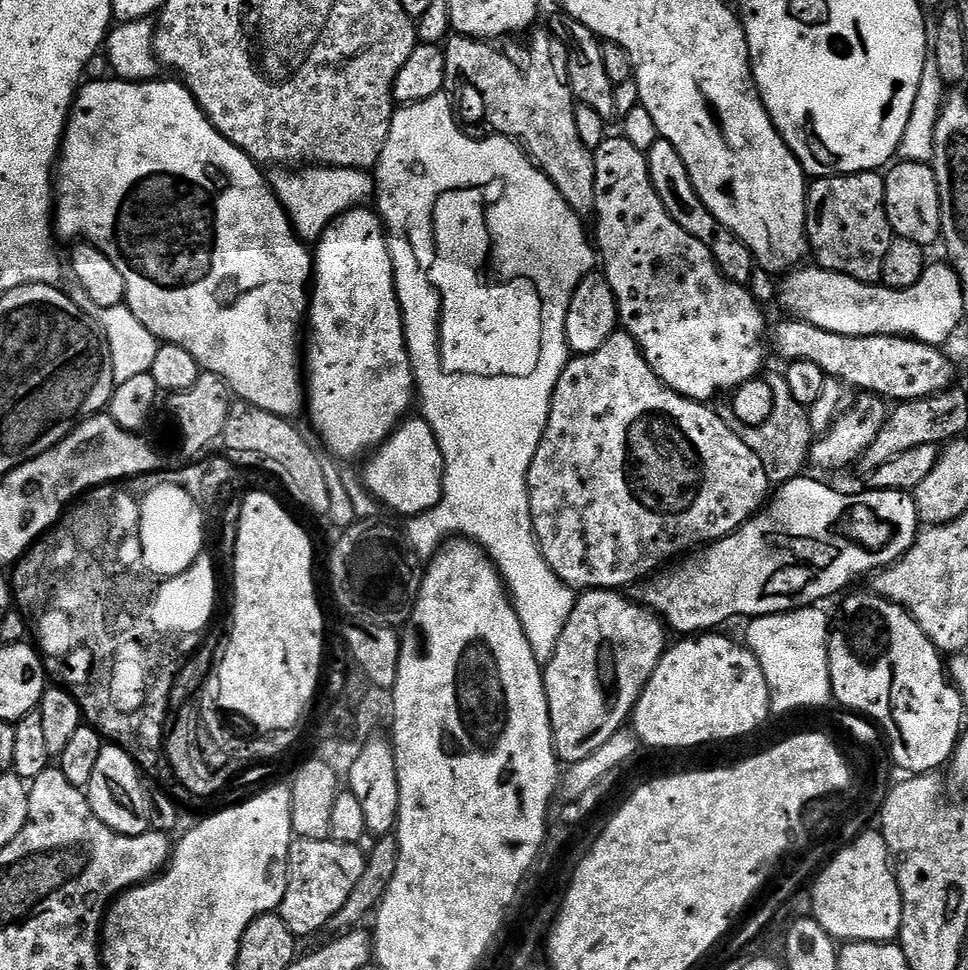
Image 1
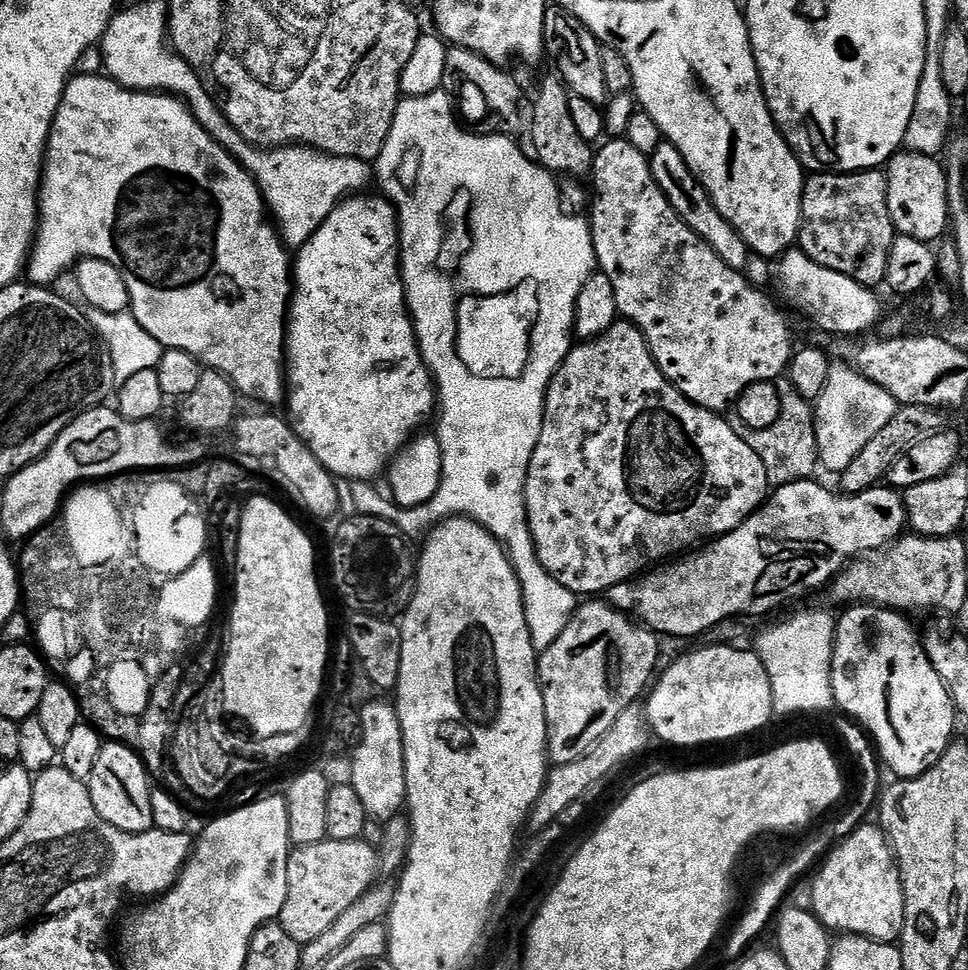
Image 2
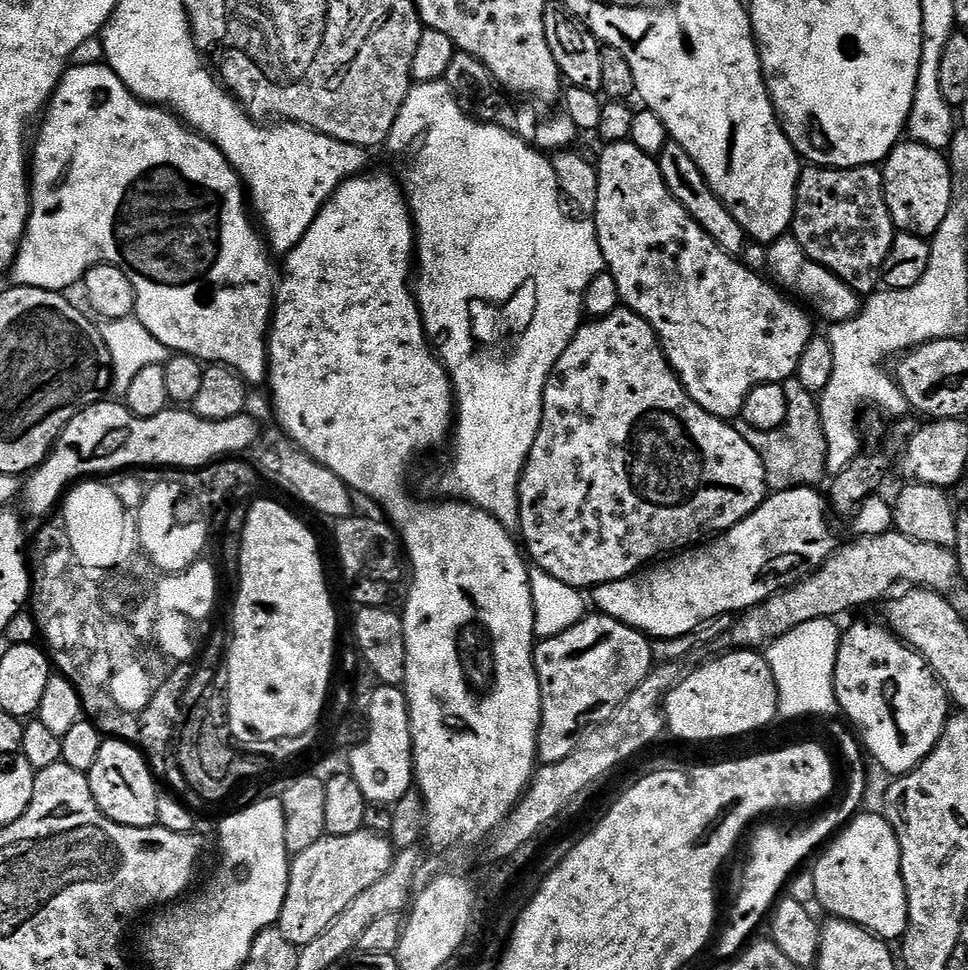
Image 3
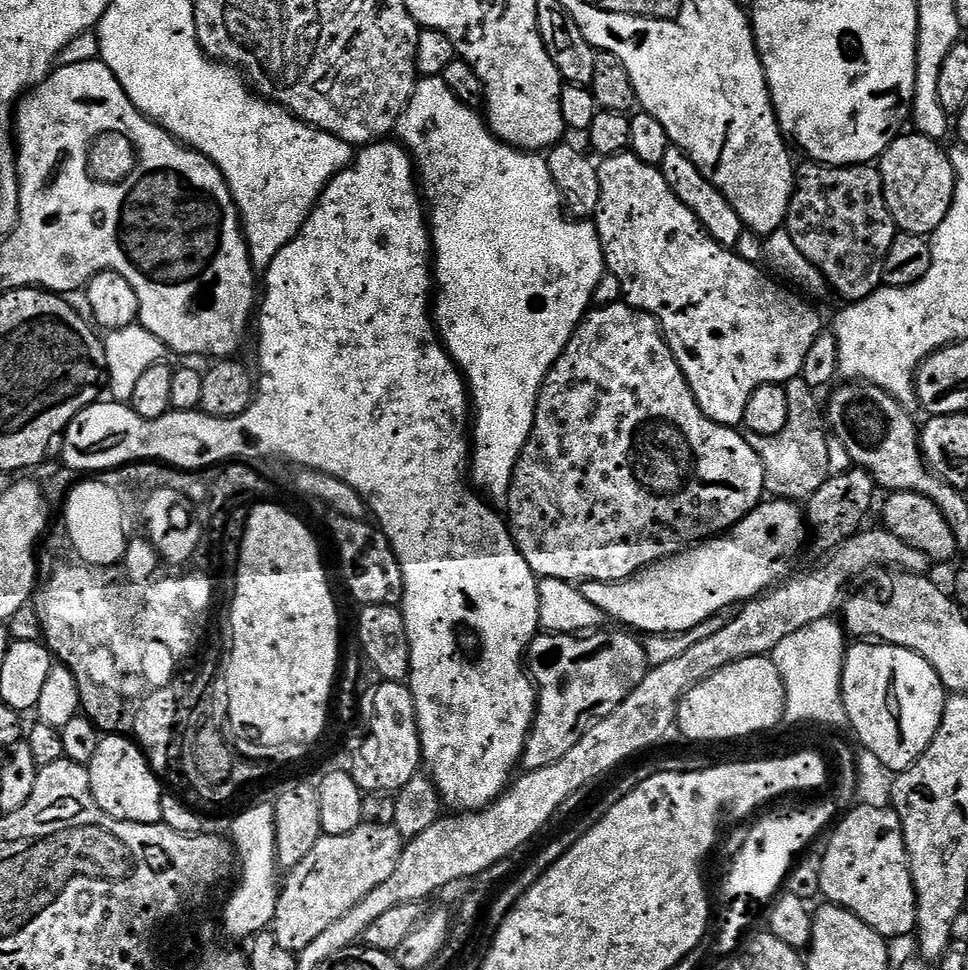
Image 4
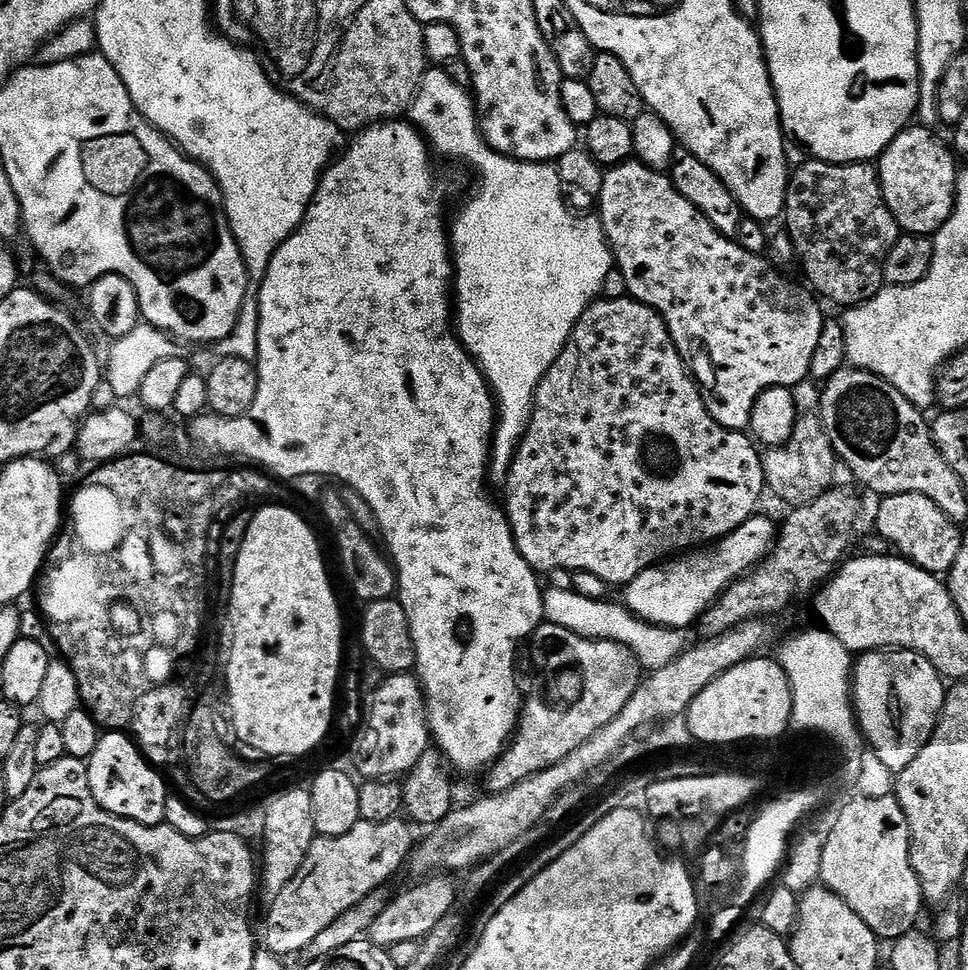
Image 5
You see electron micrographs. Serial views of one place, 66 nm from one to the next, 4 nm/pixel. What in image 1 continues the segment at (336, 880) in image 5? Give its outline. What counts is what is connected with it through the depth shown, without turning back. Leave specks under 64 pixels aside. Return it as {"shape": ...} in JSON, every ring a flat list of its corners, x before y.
{"shape":[[331,838,293,839,288,851,288,885,278,914,296,937,312,936,331,925,334,914,346,906,346,898,350,898,354,886,358,886,365,859,354,844,343,844]]}

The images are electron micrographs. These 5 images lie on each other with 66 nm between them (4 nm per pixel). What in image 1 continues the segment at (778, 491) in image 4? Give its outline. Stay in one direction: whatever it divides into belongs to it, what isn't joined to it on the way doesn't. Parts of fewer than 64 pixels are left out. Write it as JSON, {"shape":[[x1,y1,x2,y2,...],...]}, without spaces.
{"shape":[[783,371,770,372,766,379,770,390,774,390,774,414,770,414,770,418,766,418,762,426,746,426,746,422,738,422,738,414,734,414,727,399,717,399,714,410,718,418,722,418,722,422,726,422,726,426,730,426,730,430,734,430,734,434,738,434,738,438,742,438,742,442,746,442,746,446,750,446,750,450,758,454,758,462,762,462,762,470,766,470,769,485,779,486,805,471,804,463,809,463,814,433,808,409,795,400,794,394,790,394,790,385,786,383]]}

